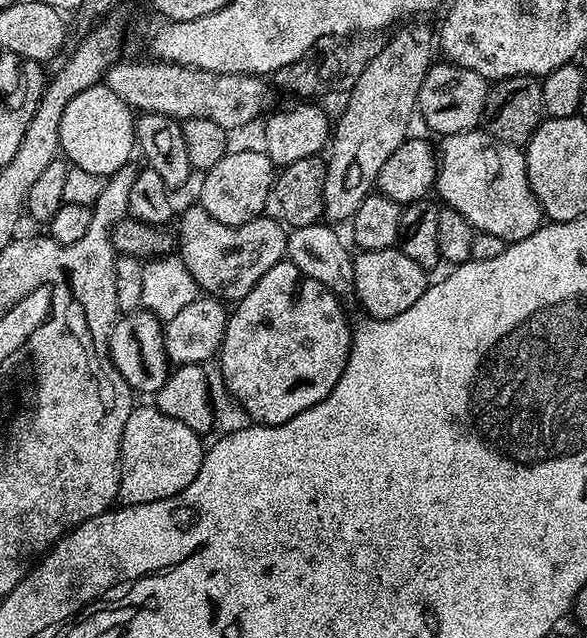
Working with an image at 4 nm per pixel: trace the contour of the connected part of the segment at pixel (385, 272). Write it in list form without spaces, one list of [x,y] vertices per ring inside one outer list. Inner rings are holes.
[[[397,246],[388,249],[372,249],[358,251],[354,261],[354,294],[355,300],[362,302],[365,314],[371,319],[391,319],[400,317],[404,309],[416,305],[427,289],[427,268],[416,265],[412,257],[408,257]]]

